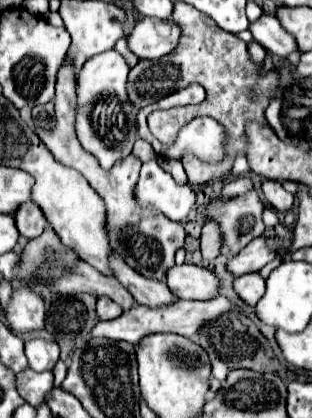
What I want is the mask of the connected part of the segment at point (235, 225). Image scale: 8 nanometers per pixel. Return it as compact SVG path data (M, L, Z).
M256 189L232 199L224 199L224 195L216 195L208 201L206 221L218 223L222 235L222 251L234 257L252 239L264 233L262 209L264 205Z

